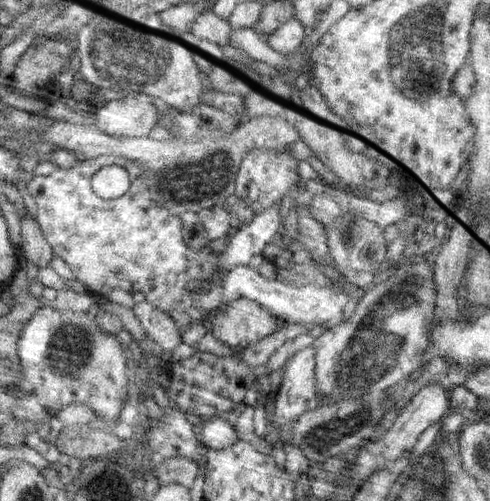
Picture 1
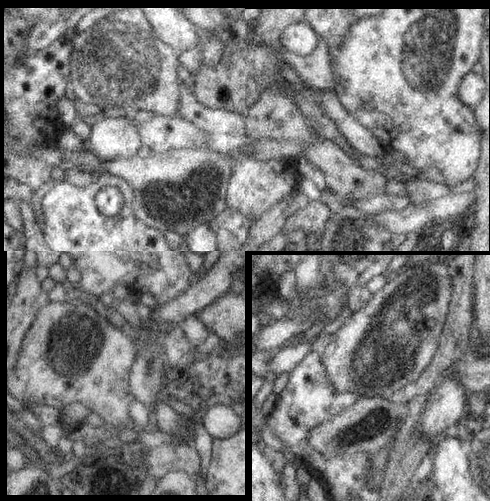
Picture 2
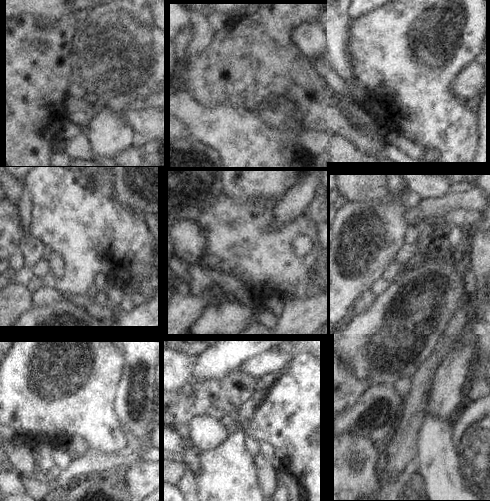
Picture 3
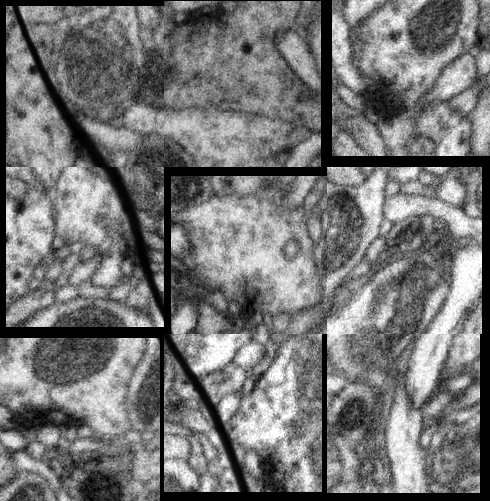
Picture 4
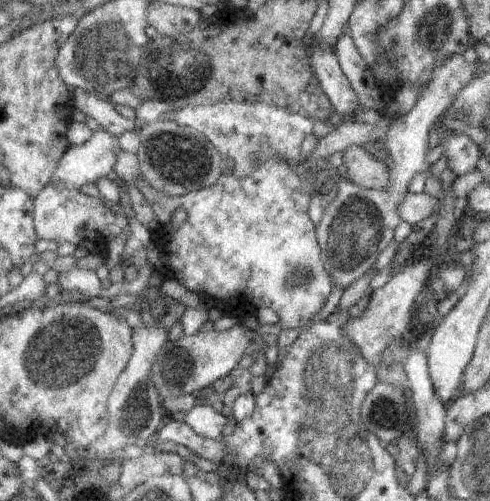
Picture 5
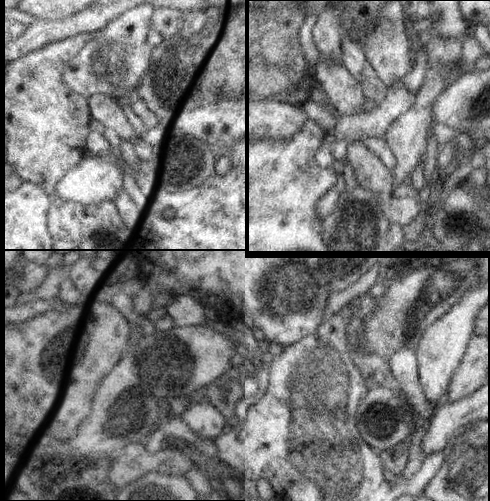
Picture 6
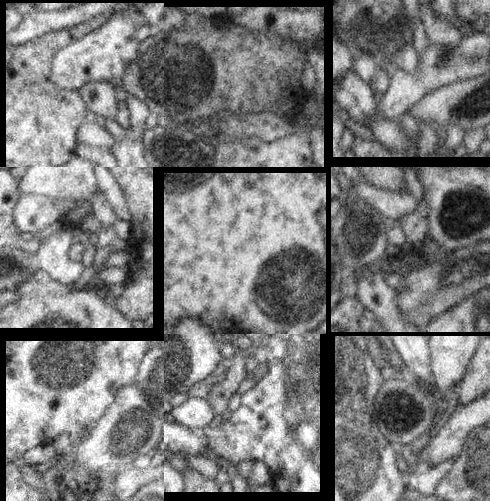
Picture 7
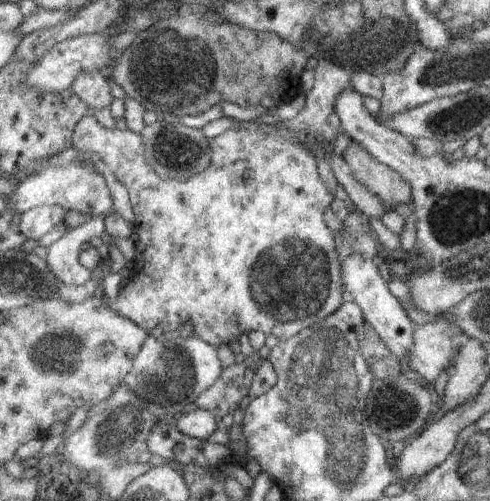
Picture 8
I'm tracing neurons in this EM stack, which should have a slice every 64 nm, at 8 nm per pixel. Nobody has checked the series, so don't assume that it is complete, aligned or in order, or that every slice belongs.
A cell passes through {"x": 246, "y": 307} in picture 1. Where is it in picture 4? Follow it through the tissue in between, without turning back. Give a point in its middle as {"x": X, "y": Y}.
{"x": 210, "y": 324}

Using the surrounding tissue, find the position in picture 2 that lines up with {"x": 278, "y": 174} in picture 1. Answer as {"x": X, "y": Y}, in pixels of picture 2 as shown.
{"x": 271, "y": 191}

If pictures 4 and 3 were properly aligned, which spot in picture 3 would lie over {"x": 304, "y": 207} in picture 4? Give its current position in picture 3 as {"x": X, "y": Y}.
{"x": 313, "y": 205}

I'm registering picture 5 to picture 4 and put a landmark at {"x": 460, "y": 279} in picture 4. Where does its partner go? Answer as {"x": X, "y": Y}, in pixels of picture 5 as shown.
{"x": 478, "y": 279}

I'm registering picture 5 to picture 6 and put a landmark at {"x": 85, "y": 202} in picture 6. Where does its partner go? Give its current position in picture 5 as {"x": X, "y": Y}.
{"x": 67, "y": 197}

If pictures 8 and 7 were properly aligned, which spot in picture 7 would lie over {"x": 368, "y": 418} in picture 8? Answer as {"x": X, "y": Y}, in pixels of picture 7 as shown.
{"x": 376, "y": 419}

